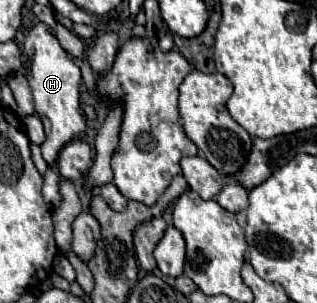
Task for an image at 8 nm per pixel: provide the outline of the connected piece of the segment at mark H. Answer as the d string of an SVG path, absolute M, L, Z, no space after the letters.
M37 22L23 44L23 50L29 58L29 85L32 91L35 112L39 114L47 140L41 144L43 158L51 166L59 154L59 150L73 138L81 138L85 130L85 120L79 112L79 86L81 86L81 70L71 60L71 56L59 44L59 38L51 32L45 22Z

